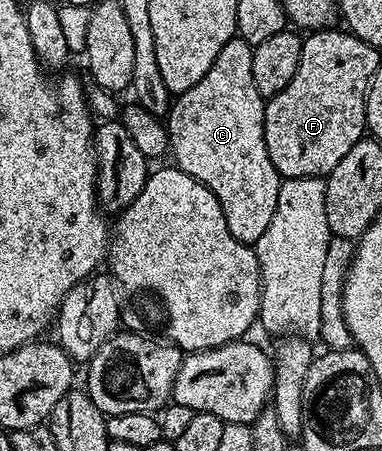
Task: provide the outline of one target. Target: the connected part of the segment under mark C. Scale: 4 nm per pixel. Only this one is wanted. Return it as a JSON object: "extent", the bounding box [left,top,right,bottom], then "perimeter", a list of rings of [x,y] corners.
{"extent":[166,36,281,244],"perimeter":[[[233,36],[218,52],[218,60],[210,64],[210,72],[194,84],[186,92],[175,95],[166,115],[168,128],[168,144],[170,158],[177,170],[194,176],[222,204],[222,212],[226,216],[226,228],[230,228],[230,236],[240,242],[254,244],[270,225],[270,220],[278,204],[278,192],[281,184],[280,173],[268,155],[264,139],[264,108],[266,100],[258,92],[254,84],[254,47],[244,42],[239,36]]]}

